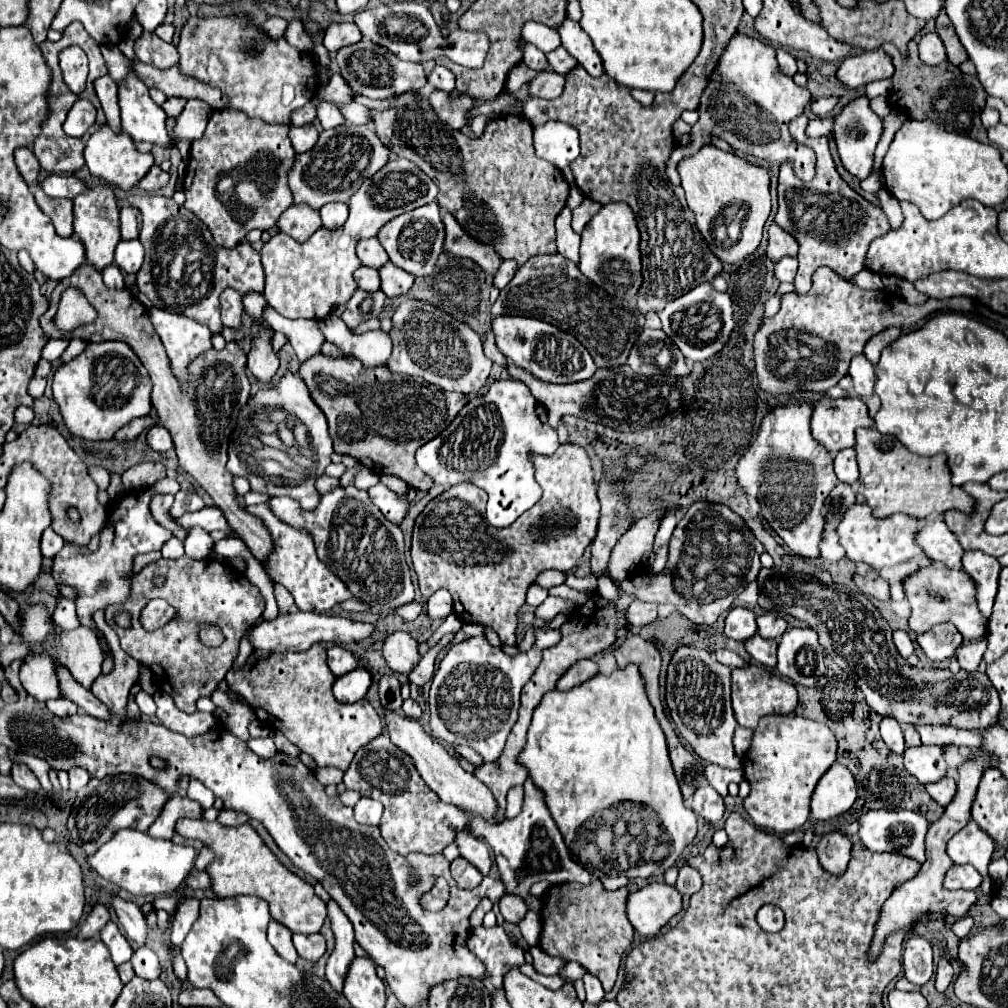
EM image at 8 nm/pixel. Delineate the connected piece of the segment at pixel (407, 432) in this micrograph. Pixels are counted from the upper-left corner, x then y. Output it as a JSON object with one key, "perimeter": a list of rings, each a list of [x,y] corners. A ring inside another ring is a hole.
{"perimeter":[[[314,355],[308,361],[300,365],[300,377],[308,385],[312,399],[316,405],[324,411],[328,425],[330,425],[330,437],[334,441],[334,451],[340,455],[350,455],[364,467],[368,467],[372,473],[378,475],[396,475],[410,483],[416,491],[428,491],[432,487],[430,477],[426,477],[416,461],[414,453],[420,445],[424,445],[430,437],[438,435],[466,405],[468,397],[464,393],[456,391],[444,391],[436,385],[426,383],[422,377],[408,377],[390,373],[386,365],[378,367],[364,367],[356,357],[326,357],[326,355]]]}

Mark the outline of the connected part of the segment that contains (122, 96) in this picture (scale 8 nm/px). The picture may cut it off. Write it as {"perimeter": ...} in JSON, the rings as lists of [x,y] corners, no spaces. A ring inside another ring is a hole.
{"perimeter":[[[130,61],[128,77],[118,83],[118,105],[122,131],[126,131],[134,141],[150,141],[158,145],[172,143],[166,131],[166,113],[156,105],[144,81],[132,71],[134,61]]]}

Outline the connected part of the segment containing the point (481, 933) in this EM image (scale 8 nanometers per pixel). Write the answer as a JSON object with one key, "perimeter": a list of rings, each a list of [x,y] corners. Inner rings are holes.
{"perimeter":[[[498,924],[476,927],[468,939],[468,947],[486,965],[486,983],[495,989],[503,988],[504,975],[511,966],[525,963],[524,949],[513,945],[504,928]]]}

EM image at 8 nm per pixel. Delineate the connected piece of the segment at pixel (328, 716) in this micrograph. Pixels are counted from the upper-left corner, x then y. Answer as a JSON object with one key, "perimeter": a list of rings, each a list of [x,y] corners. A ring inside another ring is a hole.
{"perimeter":[[[318,643],[302,653],[252,653],[240,669],[230,669],[226,681],[270,729],[286,733],[292,741],[314,757],[318,767],[348,769],[356,751],[384,733],[382,719],[374,707],[362,699],[354,705],[342,705],[332,695],[334,675],[326,665],[326,649]],[[286,675],[286,683],[276,677]],[[266,683],[270,689],[266,689]]]}

